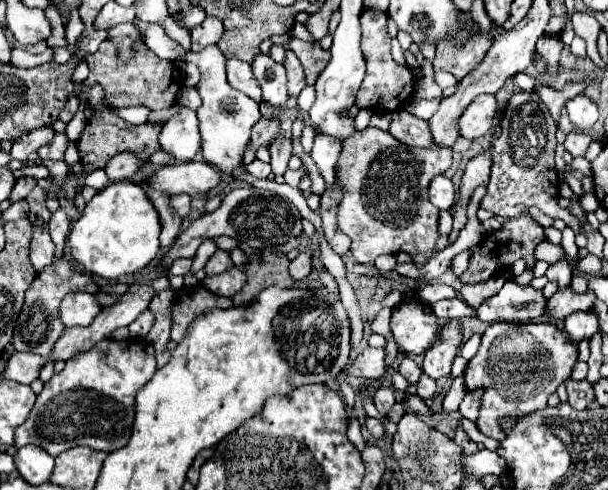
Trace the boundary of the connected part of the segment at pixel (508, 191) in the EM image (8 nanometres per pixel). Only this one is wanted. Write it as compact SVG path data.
M518 92L510 98L502 114L502 134L494 140L492 172L488 192L482 200L482 208L502 218L514 218L528 212L530 206L538 206L552 218L562 218L574 232L580 230L578 220L570 216L566 208L558 206L558 172L554 168L556 150L556 122L536 92Z

